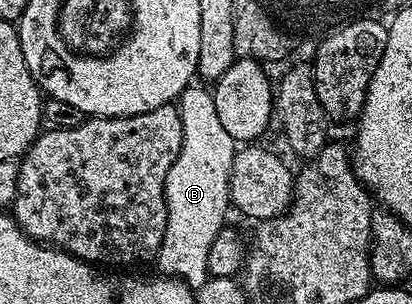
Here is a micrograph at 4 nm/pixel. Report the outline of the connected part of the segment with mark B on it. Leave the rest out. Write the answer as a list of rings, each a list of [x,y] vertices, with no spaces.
[[[191,84],[179,99],[183,142],[171,172],[165,181],[165,204],[167,208],[167,228],[163,232],[163,244],[159,248],[155,265],[162,275],[186,282],[191,288],[205,283],[207,272],[207,252],[211,243],[226,225],[225,213],[230,213],[229,173],[235,153],[235,143],[231,132],[223,128],[219,112],[215,112],[212,89]]]

